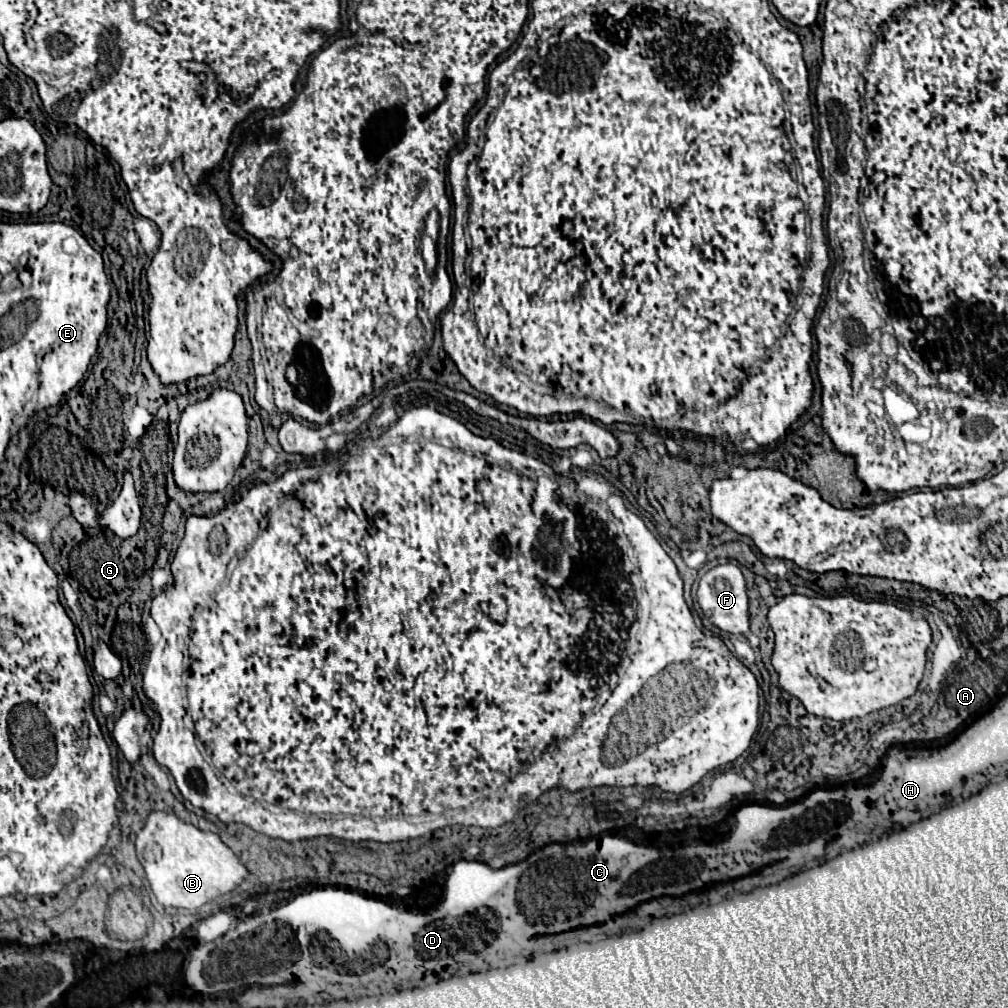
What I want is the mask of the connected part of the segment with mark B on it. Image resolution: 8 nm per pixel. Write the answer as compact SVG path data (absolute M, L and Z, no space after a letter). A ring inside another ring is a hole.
M151 811L135 845L151 891L163 907L197 911L201 905L235 891L247 877L245 865L219 839L219 835L187 825L171 813Z

